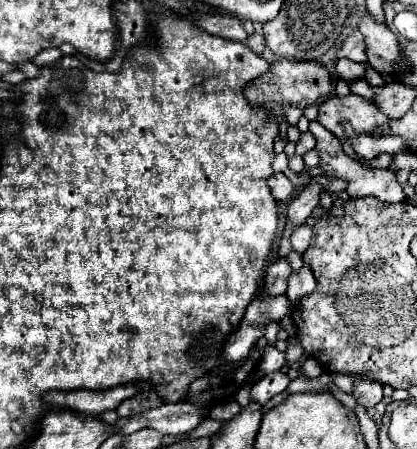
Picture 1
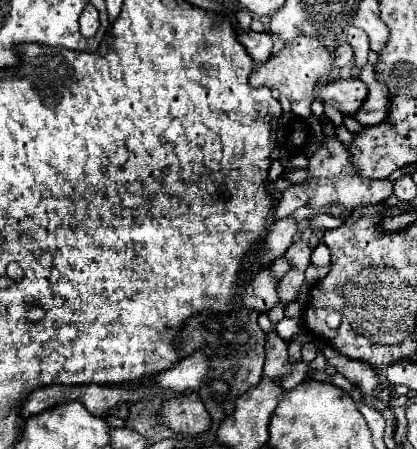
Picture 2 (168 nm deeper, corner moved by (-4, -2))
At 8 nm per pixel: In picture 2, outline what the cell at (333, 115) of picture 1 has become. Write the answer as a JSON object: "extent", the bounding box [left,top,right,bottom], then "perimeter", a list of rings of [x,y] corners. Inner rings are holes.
{"extent":[320,77,368,117],"perimeter":[[[352,77],[336,79],[320,87],[320,99],[334,103],[342,115],[350,115],[350,117],[354,117],[360,111],[366,93],[368,93],[366,85],[360,79],[352,79]]]}

